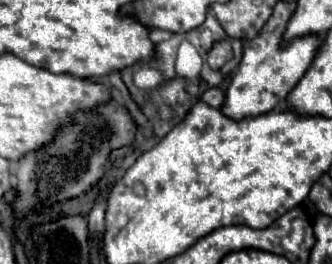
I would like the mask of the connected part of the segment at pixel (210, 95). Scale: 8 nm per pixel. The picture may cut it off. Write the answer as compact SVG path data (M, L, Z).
M218 86L208 88L208 90L202 94L202 100L204 100L206 104L210 104L212 108L220 108L222 102L224 102L224 92L222 92L222 88L218 88Z

